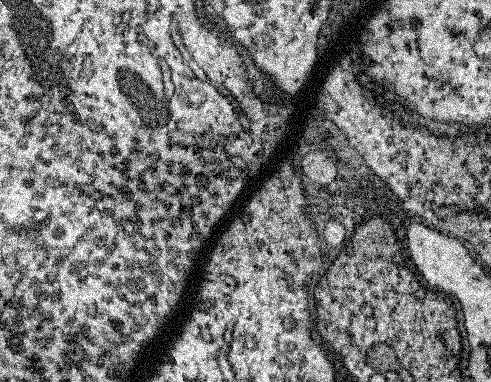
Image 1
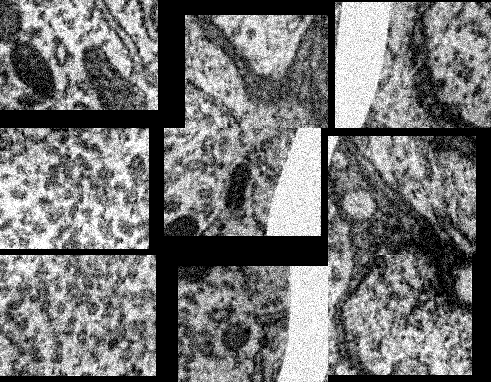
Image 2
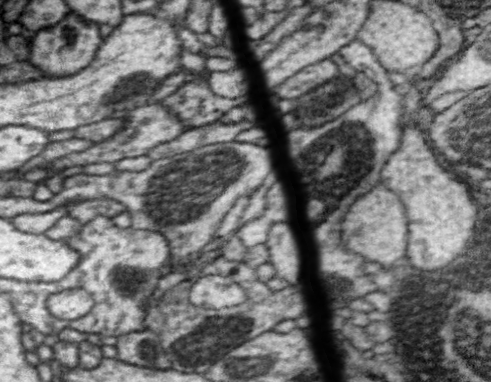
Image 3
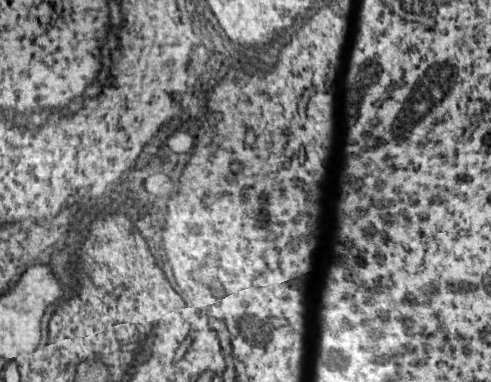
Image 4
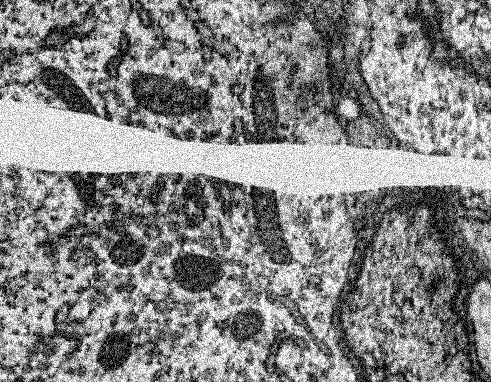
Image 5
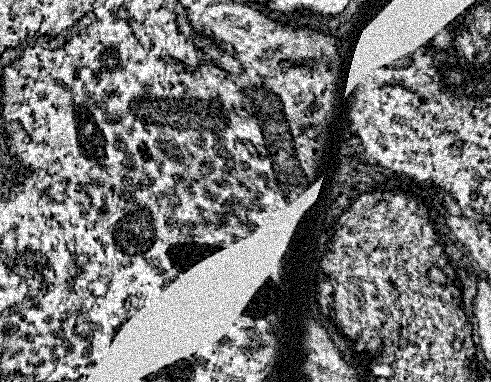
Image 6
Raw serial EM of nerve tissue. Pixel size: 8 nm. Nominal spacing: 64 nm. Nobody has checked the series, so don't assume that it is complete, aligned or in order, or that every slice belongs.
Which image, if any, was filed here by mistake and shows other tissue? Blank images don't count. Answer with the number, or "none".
3

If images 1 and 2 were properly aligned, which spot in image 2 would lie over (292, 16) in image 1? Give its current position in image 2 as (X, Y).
(272, 24)

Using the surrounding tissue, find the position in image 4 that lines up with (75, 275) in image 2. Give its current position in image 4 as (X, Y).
(342, 287)

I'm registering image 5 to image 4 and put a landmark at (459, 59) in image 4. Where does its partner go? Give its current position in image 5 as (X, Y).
(32, 60)

